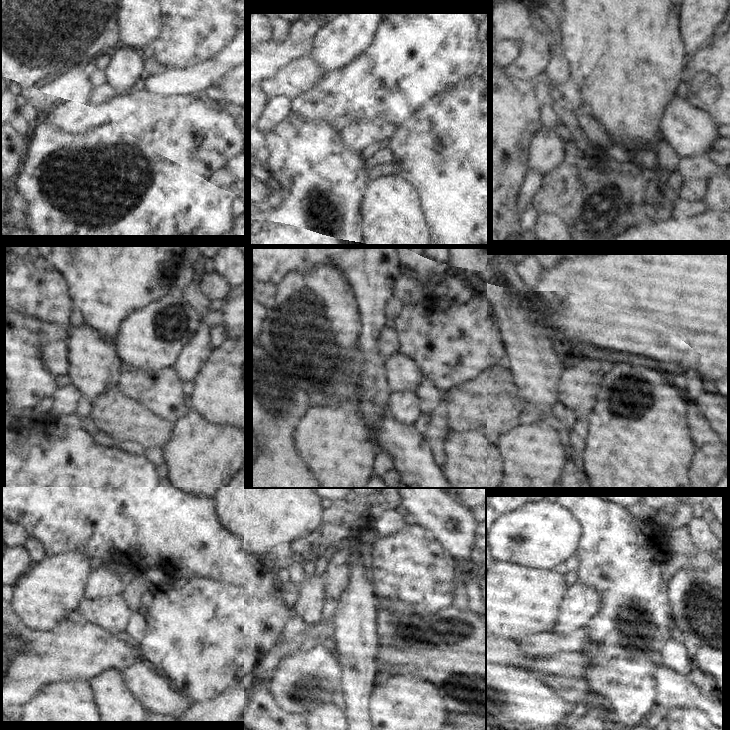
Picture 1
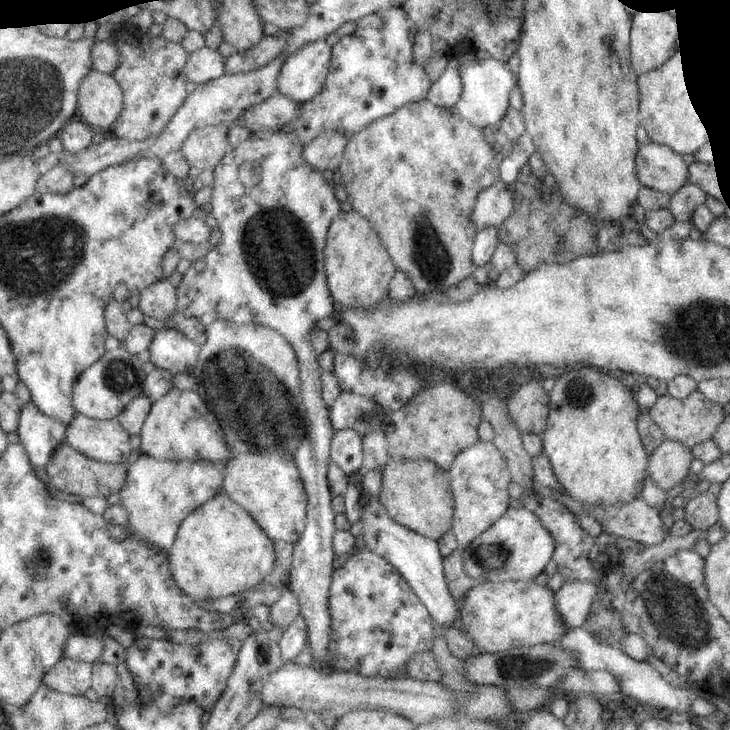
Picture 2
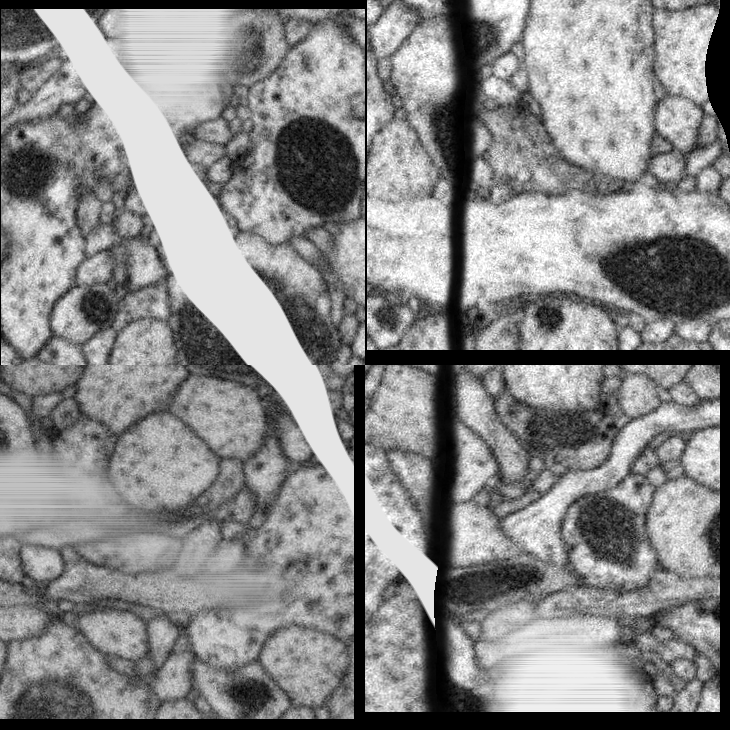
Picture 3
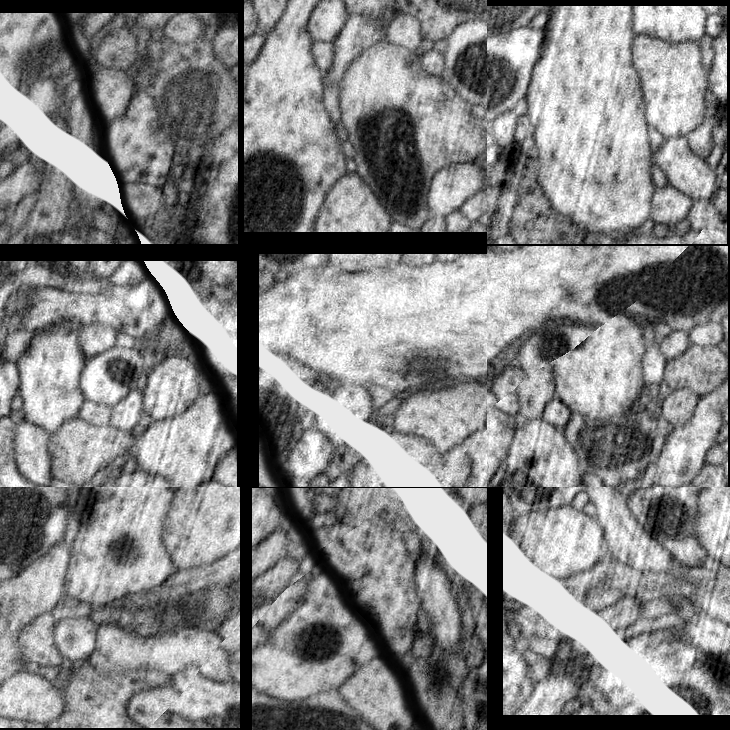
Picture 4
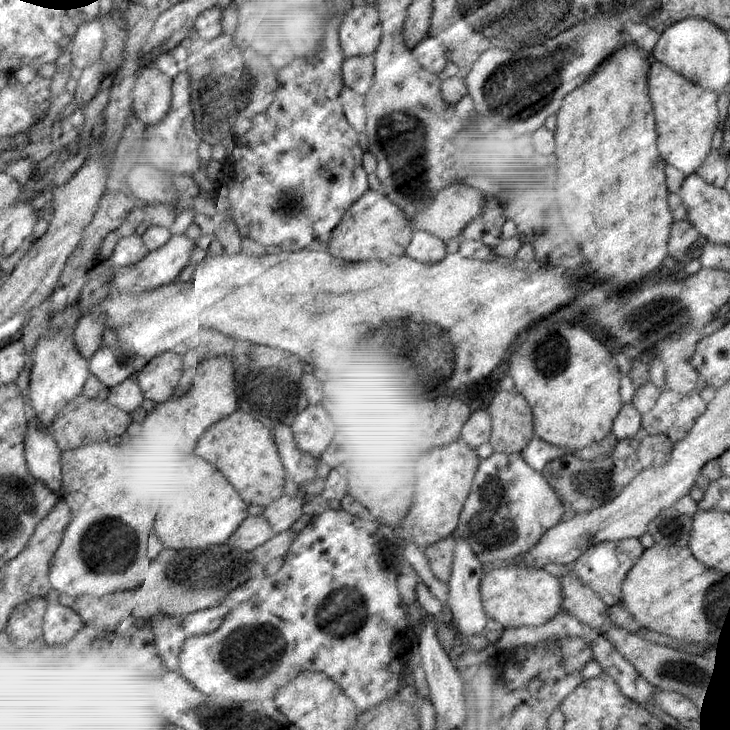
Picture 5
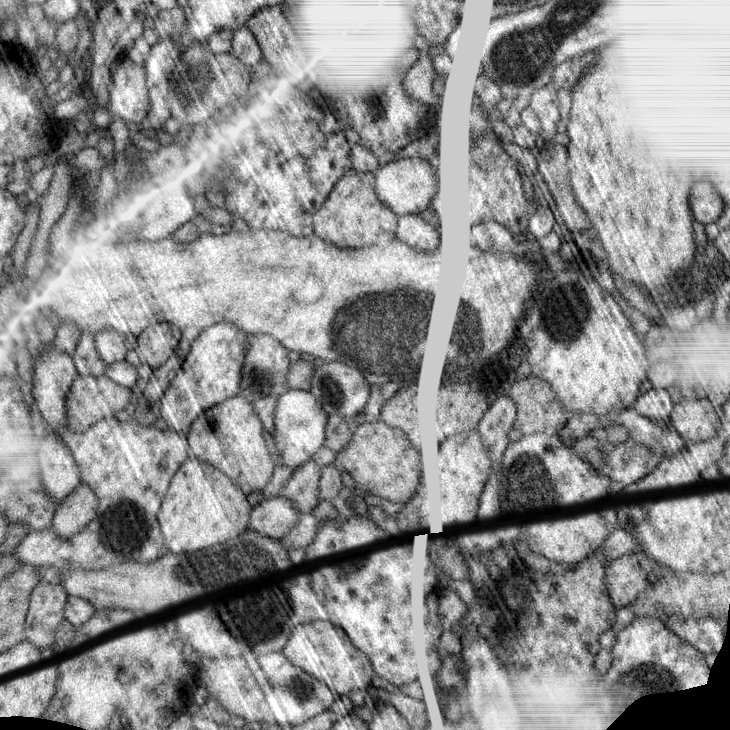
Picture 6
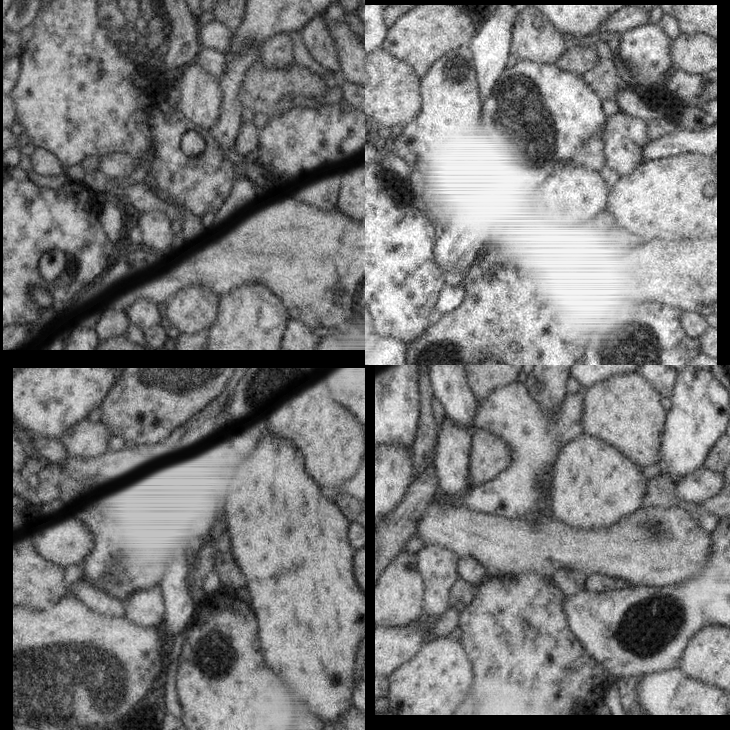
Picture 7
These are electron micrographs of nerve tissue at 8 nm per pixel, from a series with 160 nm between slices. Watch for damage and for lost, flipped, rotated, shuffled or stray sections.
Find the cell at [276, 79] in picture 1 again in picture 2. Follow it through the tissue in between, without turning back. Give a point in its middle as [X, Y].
[273, 114]

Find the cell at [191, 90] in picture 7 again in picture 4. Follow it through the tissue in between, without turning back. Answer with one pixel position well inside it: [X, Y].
[110, 91]

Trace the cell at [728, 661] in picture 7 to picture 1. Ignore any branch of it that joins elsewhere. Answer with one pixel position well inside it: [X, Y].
[408, 710]

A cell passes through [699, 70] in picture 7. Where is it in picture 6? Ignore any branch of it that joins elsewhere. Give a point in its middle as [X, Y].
[697, 420]

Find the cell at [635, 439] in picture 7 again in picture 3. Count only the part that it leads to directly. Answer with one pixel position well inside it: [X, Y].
[226, 414]

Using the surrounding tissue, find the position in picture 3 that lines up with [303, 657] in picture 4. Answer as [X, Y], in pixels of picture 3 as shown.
[225, 616]

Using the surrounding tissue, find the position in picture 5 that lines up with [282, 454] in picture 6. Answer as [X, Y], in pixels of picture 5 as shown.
[282, 468]

